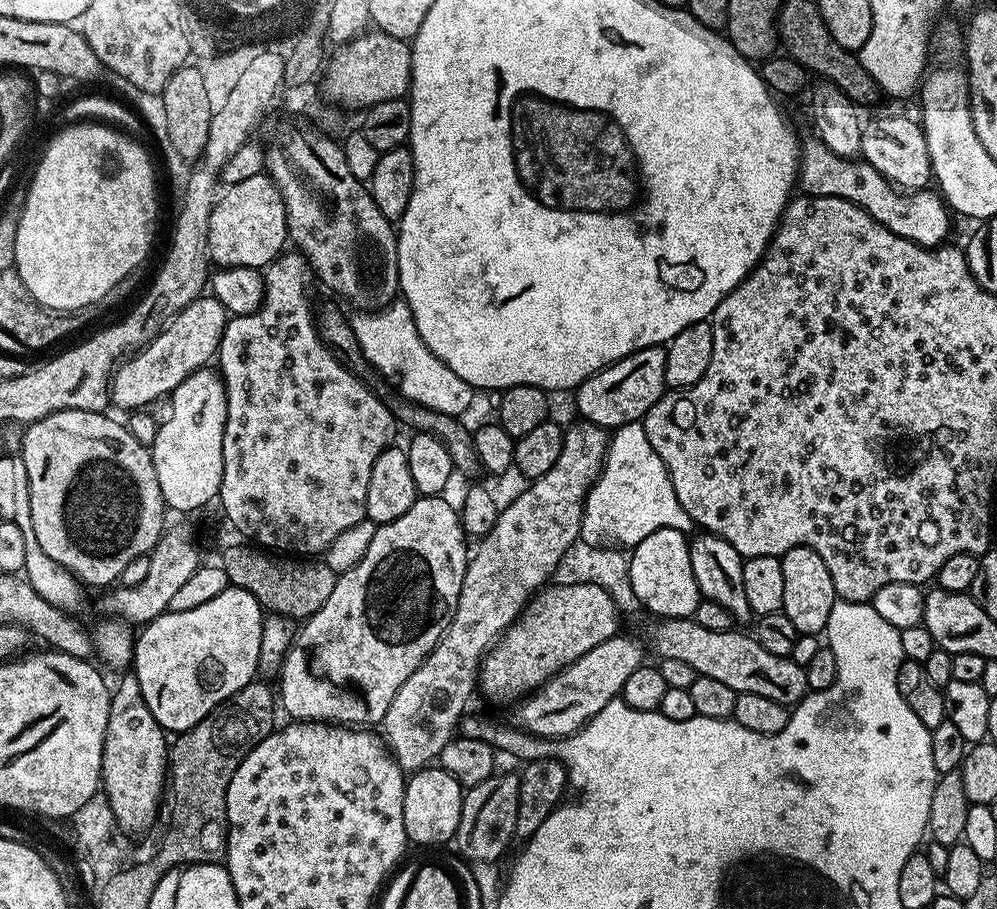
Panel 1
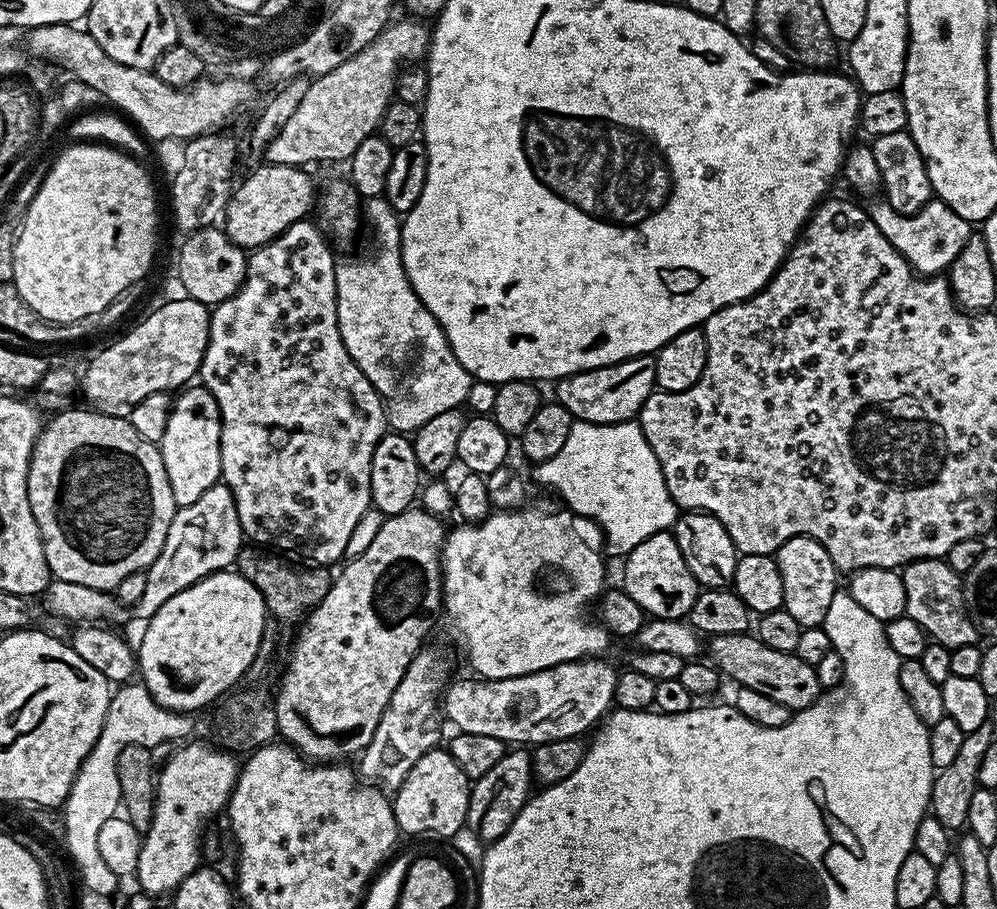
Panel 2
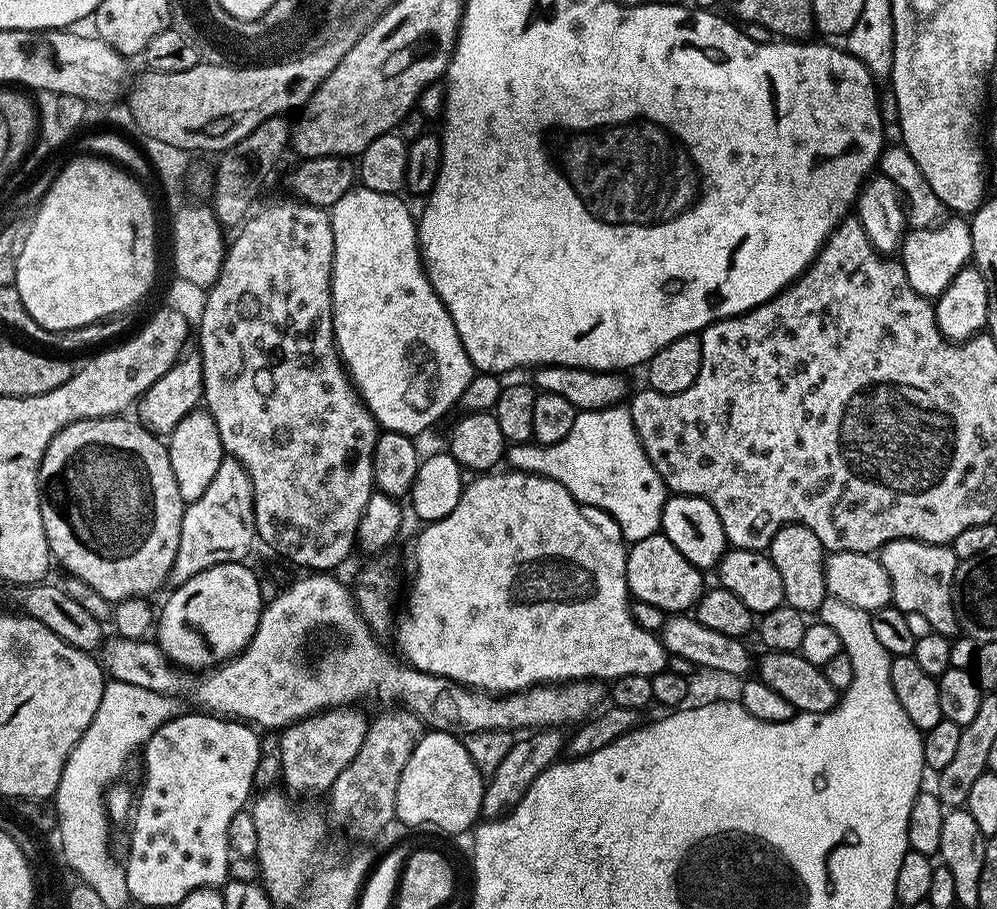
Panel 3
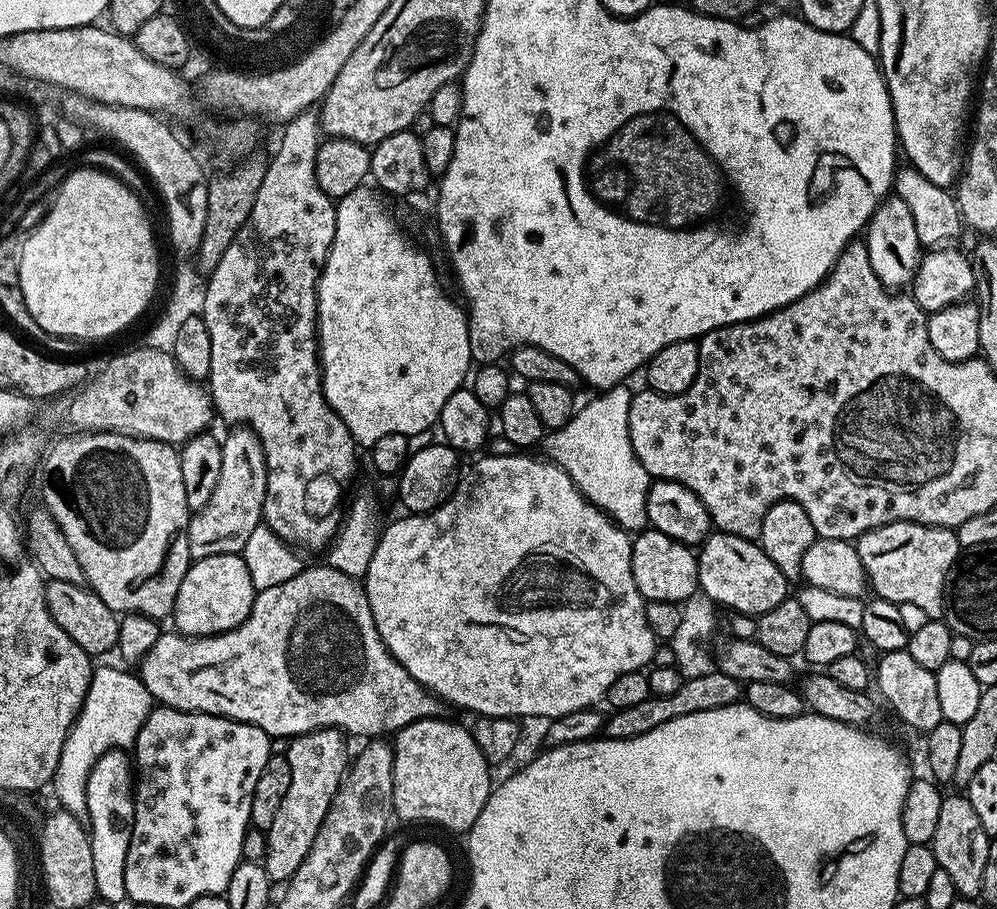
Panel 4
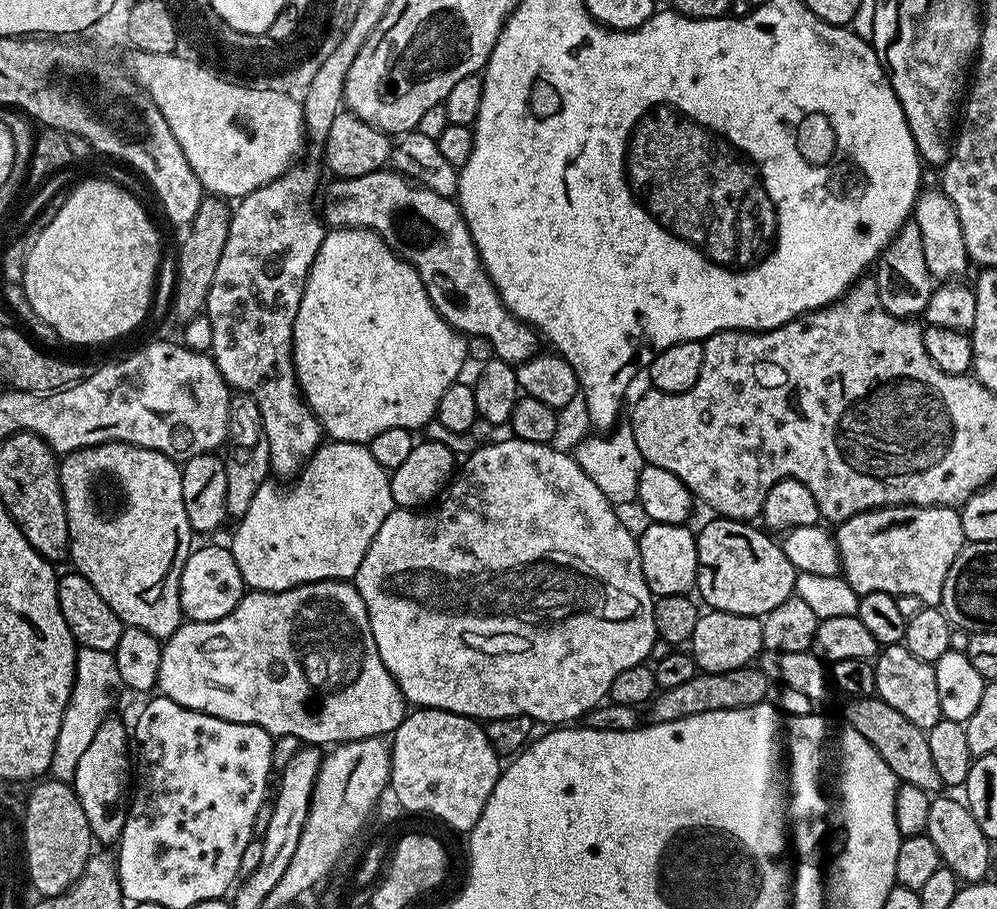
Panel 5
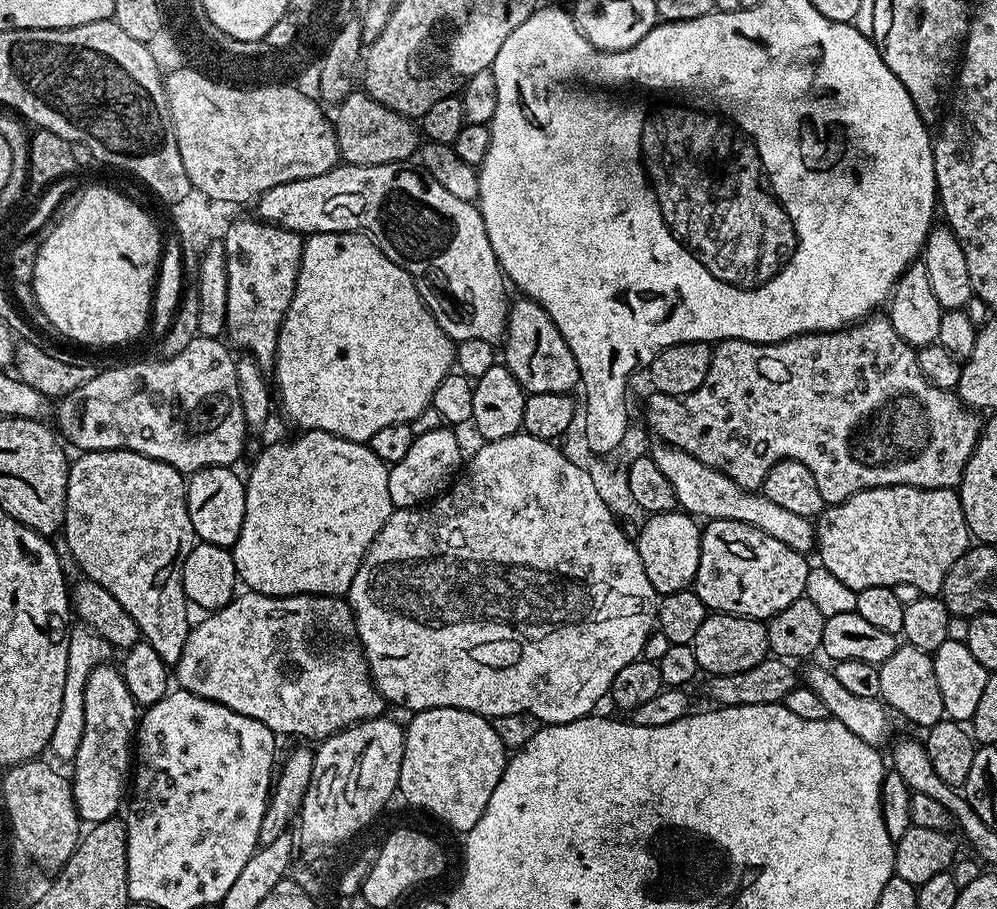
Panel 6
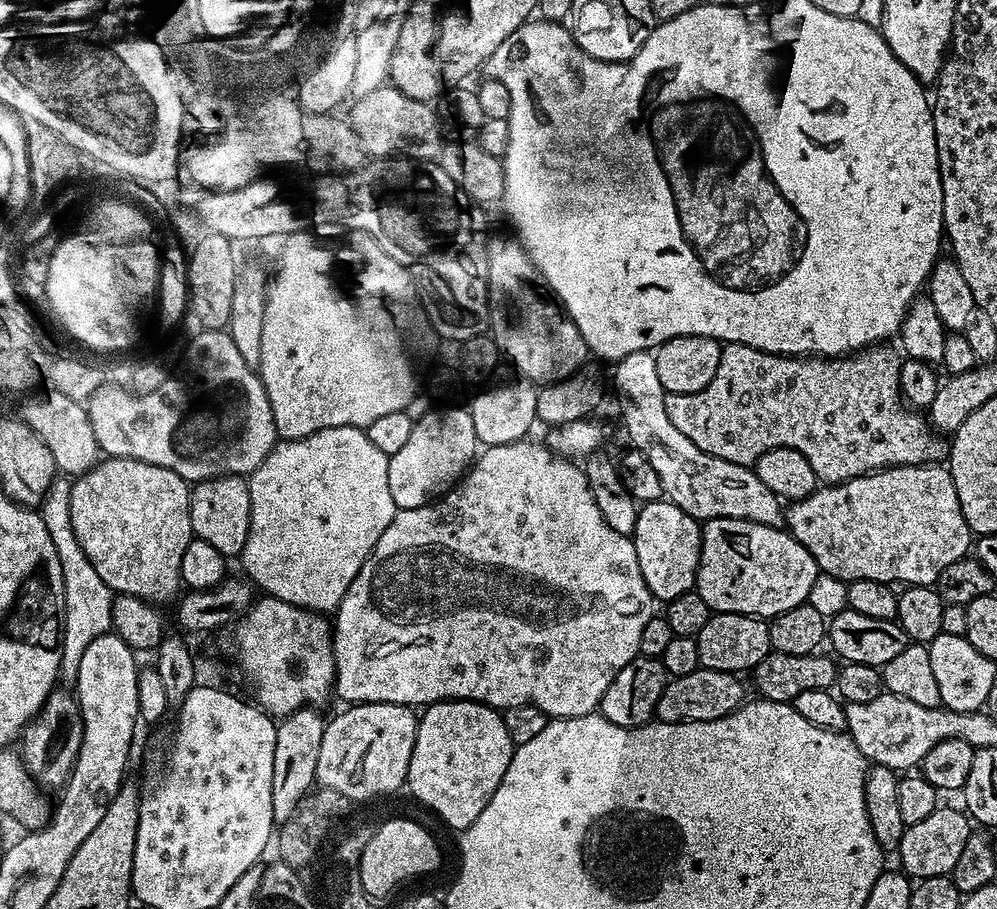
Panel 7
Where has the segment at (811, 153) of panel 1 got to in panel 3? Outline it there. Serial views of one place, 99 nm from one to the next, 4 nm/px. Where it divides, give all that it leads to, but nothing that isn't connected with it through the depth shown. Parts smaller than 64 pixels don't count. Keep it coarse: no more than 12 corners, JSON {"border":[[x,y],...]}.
{"border":[[964,218],[913,228],[900,245],[907,282],[940,296],[972,260]]}

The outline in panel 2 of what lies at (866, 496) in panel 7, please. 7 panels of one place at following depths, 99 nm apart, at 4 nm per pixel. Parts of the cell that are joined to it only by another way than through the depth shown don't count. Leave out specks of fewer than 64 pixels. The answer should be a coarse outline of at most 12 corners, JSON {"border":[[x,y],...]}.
{"border":[[947,559],[904,565],[906,615],[953,649],[981,639]]}

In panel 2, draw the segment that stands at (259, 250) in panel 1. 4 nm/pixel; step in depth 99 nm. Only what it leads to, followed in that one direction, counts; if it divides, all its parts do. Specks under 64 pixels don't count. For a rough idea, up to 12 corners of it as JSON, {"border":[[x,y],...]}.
{"border":[[261,163],[235,185],[222,227],[261,248],[318,200],[303,167]]}

